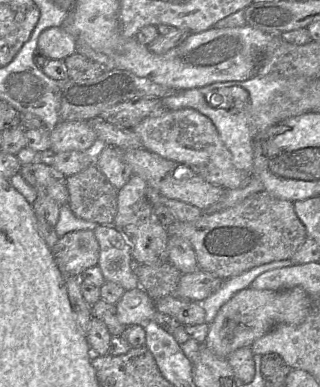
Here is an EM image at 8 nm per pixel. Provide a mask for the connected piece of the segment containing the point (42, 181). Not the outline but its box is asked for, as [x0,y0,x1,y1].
[20,162,68,207]

